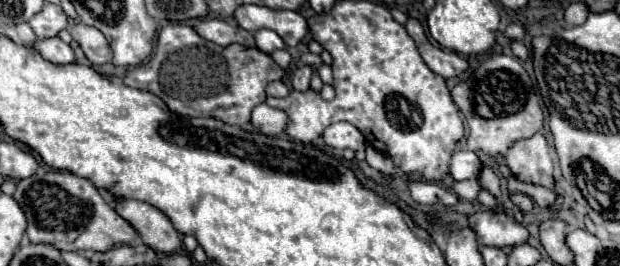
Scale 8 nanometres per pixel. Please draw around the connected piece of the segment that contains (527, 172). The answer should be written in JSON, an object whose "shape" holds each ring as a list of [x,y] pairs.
{"shape":[[[541,133],[513,143],[513,147],[505,155],[505,165],[519,181],[543,185],[555,191],[555,165],[549,153],[549,143]]]}

